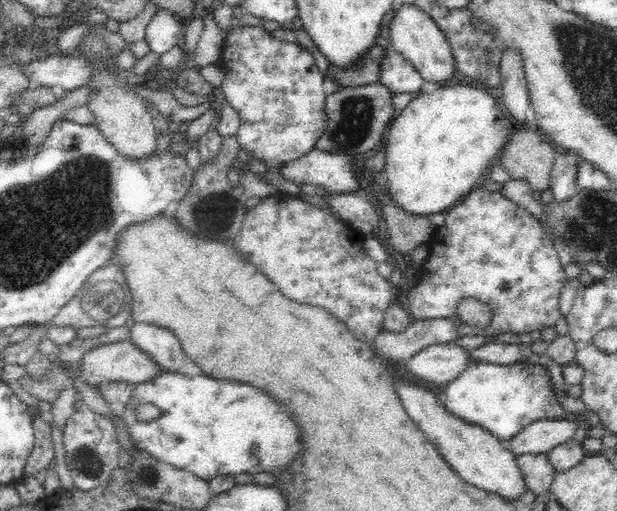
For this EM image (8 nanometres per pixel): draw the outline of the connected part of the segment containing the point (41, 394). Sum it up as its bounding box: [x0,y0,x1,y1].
[17,364,71,404]

